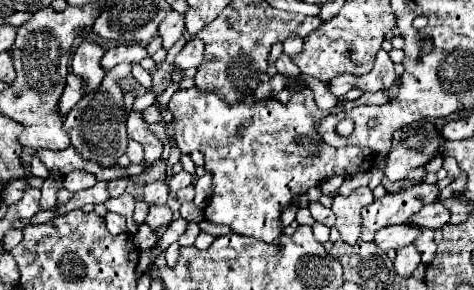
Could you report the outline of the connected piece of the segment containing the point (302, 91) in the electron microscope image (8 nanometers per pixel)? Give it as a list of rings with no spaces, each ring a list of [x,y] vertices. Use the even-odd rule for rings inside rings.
[[[292,80],[288,82],[286,90],[290,92],[290,100],[286,104],[278,102],[276,98],[252,102],[252,96],[244,98],[238,104],[226,104],[220,100],[216,94],[204,94],[196,86],[188,90],[178,90],[172,100],[170,100],[170,110],[176,118],[176,142],[184,154],[190,154],[192,150],[200,150],[204,154],[204,168],[212,172],[212,196],[208,206],[204,208],[204,216],[212,224],[226,224],[232,228],[236,234],[252,236],[256,240],[264,242],[274,242],[280,234],[282,228],[278,224],[280,214],[286,206],[290,206],[298,196],[306,194],[308,188],[318,186],[322,180],[330,176],[352,176],[356,172],[366,172],[372,168],[372,156],[368,156],[366,148],[358,146],[346,146],[346,148],[334,148],[328,146],[322,136],[316,132],[318,120],[322,116],[328,116],[336,110],[342,110],[342,104],[332,108],[332,110],[320,110],[314,104],[312,92],[308,88],[296,88]],[[240,120],[244,120],[246,128],[242,134],[236,132],[240,126]]]

